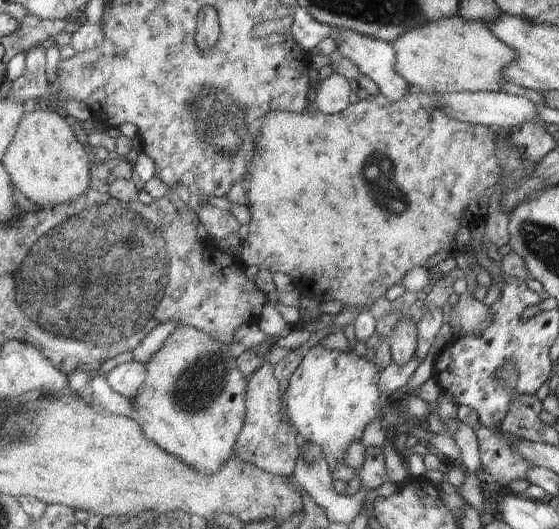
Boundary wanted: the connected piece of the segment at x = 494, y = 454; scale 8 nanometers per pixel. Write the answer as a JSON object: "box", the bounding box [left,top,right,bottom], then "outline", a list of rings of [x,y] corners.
{"box":[456,407,531,490],"outline":[[[470,407],[456,408],[456,418],[461,423],[468,424],[476,435],[481,469],[505,490],[510,481],[524,479],[524,471],[531,465],[512,452],[510,441],[515,437],[501,431],[492,432],[483,427],[478,423],[477,414]]]}

